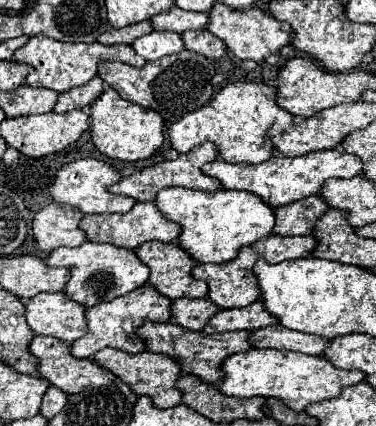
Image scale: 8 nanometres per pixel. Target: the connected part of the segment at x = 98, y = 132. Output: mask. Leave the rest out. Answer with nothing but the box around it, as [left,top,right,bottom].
[91,87,165,161]

